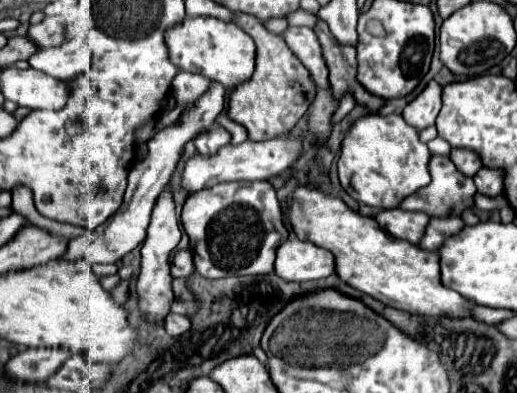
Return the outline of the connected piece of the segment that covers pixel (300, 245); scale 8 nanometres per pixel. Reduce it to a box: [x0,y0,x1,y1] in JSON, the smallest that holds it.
[275,239,335,281]

